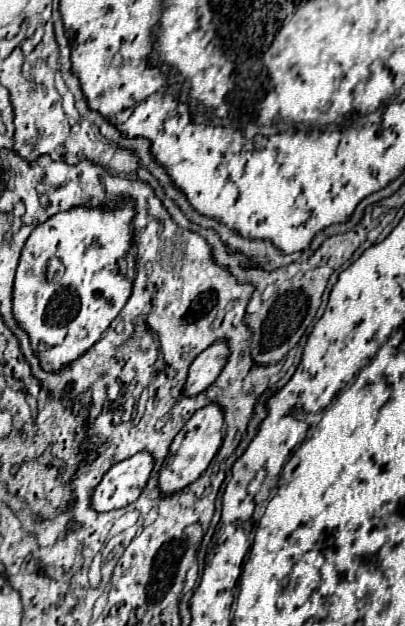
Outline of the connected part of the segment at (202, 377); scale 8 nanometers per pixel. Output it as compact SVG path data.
M213 342L207 350L203 350L197 356L197 360L193 360L183 392L187 396L203 392L209 384L215 382L215 378L219 376L219 372L227 364L227 358L229 358L227 342Z

